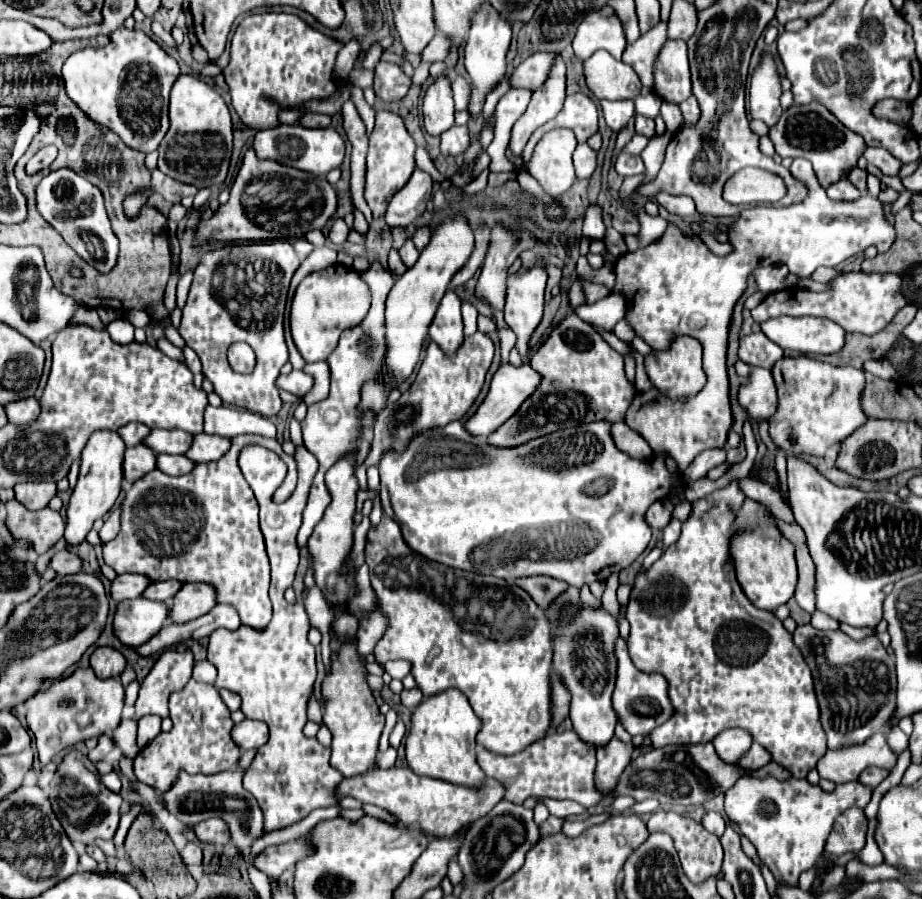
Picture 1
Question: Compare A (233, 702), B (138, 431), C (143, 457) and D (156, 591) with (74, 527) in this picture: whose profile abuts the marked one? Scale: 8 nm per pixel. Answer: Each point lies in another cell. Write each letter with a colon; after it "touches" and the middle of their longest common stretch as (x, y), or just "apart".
A: apart
B: touches (121, 438)
C: touches (121, 466)
D: apart

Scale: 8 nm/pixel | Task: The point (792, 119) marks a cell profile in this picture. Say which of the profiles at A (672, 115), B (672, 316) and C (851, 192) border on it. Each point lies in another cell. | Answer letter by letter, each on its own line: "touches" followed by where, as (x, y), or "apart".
A: apart
B: touches (813, 170)
C: touches (835, 181)

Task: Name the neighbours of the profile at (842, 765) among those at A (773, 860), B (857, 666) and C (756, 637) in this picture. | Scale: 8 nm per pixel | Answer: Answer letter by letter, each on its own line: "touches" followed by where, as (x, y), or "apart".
A: touches (846, 781)
B: touches (857, 743)
C: touches (821, 757)

